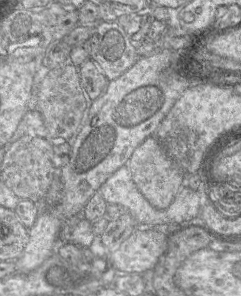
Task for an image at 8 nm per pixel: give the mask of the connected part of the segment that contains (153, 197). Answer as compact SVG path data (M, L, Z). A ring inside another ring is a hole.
M155 136L147 137L134 150L126 164L138 189L153 207L160 210L169 207L185 183L186 175L167 155Z

